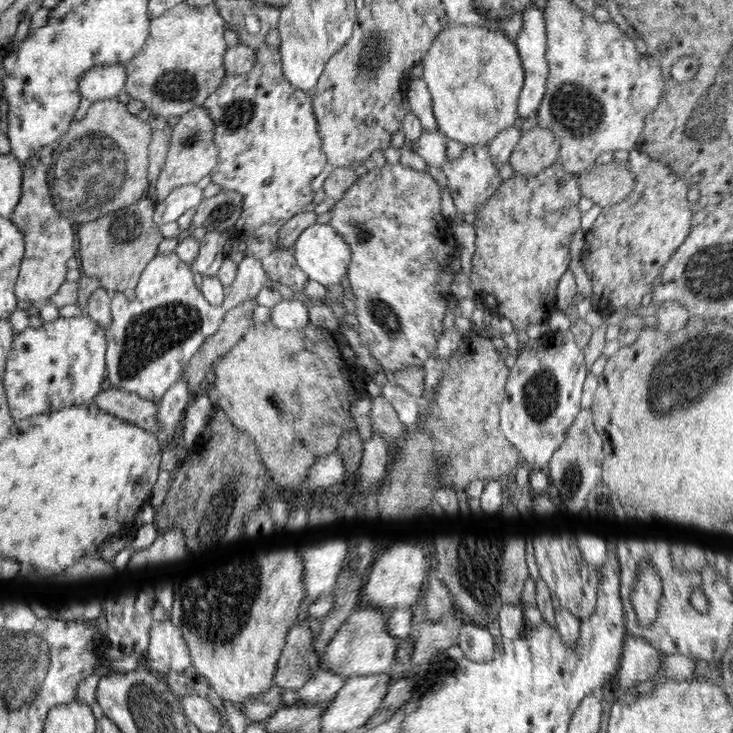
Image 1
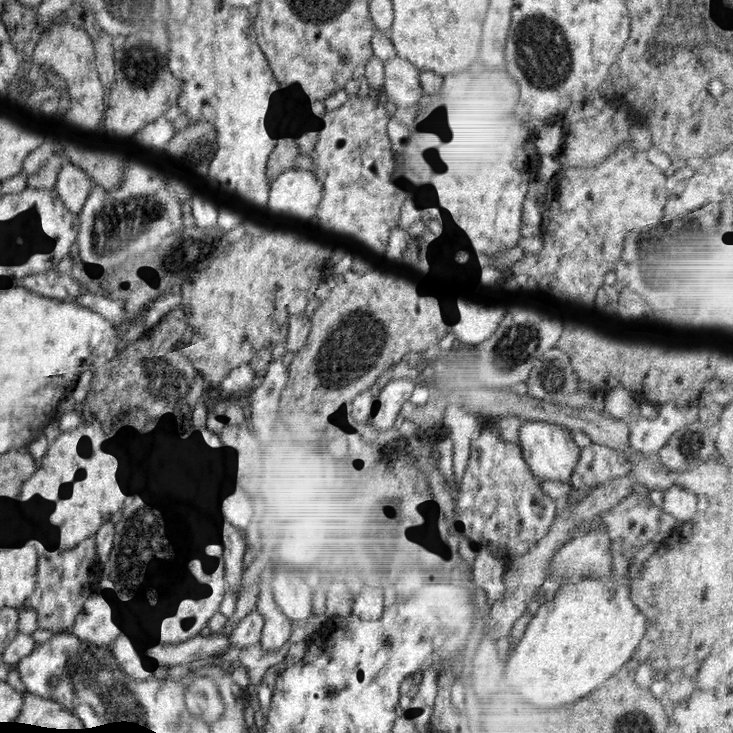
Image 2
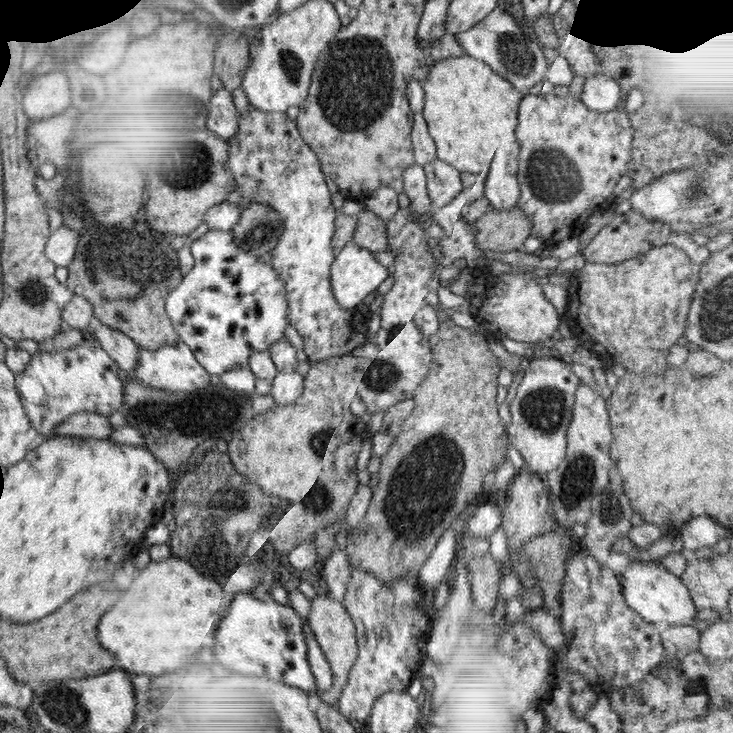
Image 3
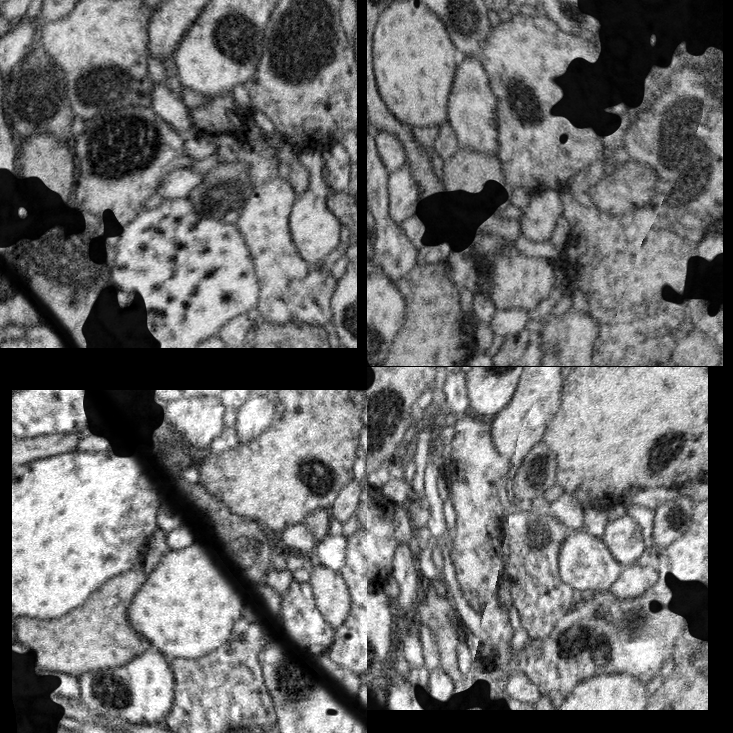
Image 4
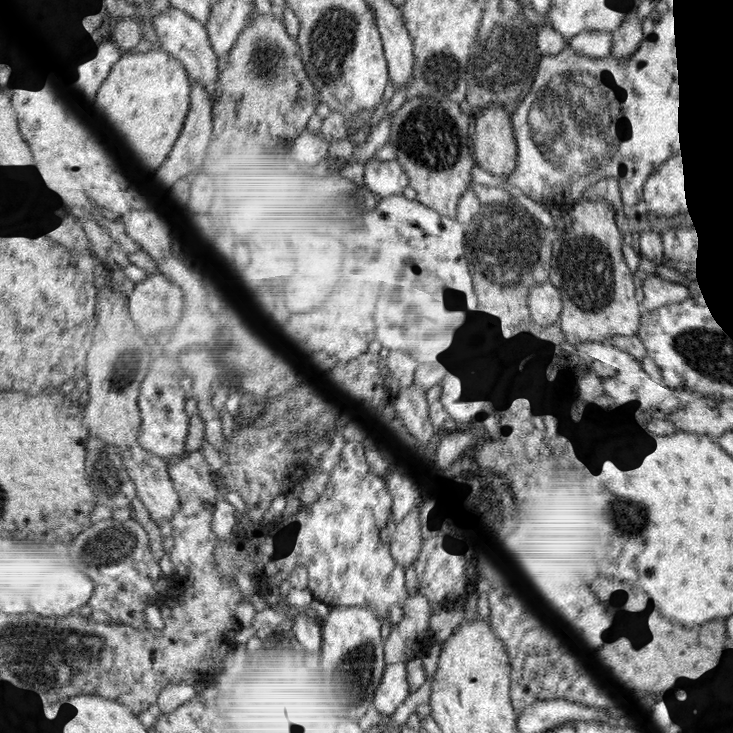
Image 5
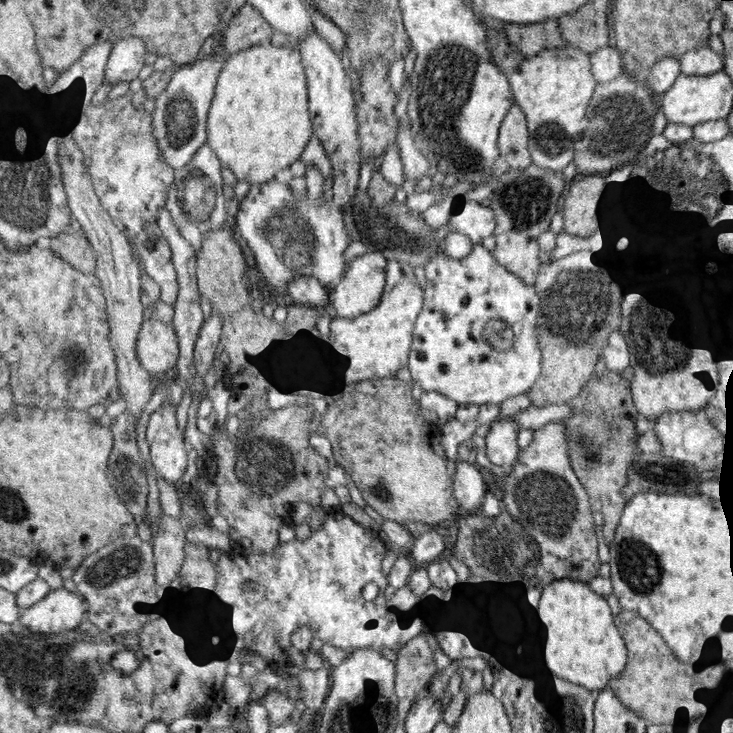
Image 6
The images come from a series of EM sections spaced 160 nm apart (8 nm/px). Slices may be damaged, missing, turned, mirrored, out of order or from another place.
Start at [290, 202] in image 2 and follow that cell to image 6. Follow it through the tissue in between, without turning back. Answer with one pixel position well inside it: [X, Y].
[362, 289]

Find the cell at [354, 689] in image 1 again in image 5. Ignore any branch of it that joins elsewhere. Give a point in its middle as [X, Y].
[394, 690]

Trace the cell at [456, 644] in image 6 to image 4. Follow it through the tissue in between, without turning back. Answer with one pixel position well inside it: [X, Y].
[305, 635]

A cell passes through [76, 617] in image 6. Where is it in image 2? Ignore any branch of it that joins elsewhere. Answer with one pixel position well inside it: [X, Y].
[549, 452]

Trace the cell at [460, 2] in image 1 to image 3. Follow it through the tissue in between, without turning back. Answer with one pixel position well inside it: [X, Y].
[497, 42]

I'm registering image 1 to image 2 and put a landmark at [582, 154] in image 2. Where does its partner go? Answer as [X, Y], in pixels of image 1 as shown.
[619, 201]

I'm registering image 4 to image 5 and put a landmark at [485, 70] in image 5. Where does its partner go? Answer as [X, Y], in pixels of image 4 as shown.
[57, 96]

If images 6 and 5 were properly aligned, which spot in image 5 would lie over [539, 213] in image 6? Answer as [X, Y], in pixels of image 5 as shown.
[448, 156]

